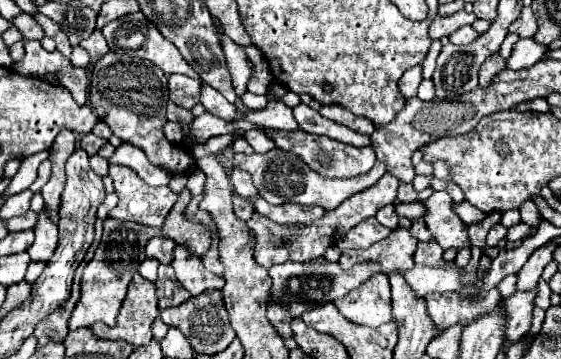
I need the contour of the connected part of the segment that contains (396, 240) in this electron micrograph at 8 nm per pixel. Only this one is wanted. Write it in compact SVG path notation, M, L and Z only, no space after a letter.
M396 228L390 232L388 238L376 242L366 250L346 250L346 254L342 254L340 260L344 266L362 260L376 260L382 266L382 274L390 274L396 270L406 272L414 266L412 254L416 250L416 244L418 240L406 228Z

